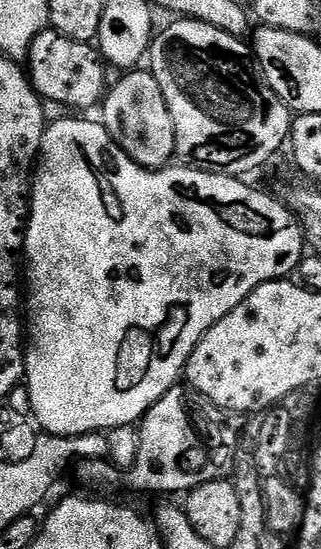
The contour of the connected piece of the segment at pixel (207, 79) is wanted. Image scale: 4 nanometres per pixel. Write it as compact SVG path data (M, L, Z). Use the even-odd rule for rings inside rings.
M195 18L175 20L172 26L165 27L160 34L158 31L151 39L149 69L157 84L161 84L165 104L169 104L169 116L173 116L175 158L192 170L247 176L250 170L261 169L282 146L288 145L293 112L269 88L259 71L254 49L245 43L243 38Z

